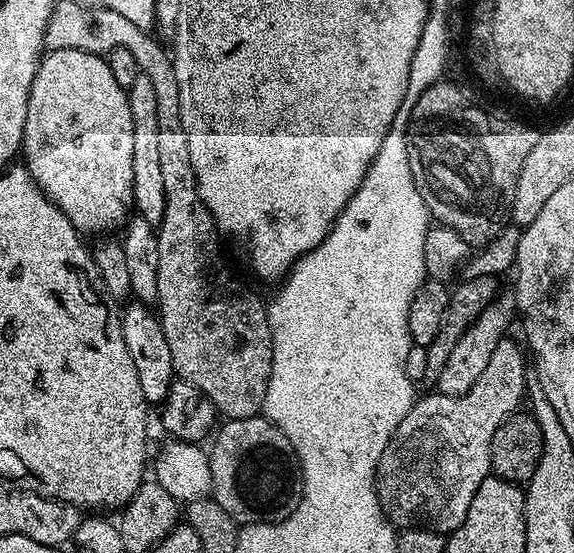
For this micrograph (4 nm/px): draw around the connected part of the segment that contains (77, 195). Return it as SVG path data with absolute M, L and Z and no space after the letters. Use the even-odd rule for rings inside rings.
M54 50L41 57L40 64L36 68L34 84L30 88L30 100L26 108L22 162L34 176L38 185L43 188L44 195L72 221L74 228L80 231L81 235L88 236L91 230L116 232L127 223L134 210L132 200L134 196L134 120L130 116L130 104L125 87L120 86L118 80L114 80L114 72L110 72L107 61L101 55L81 50Z

